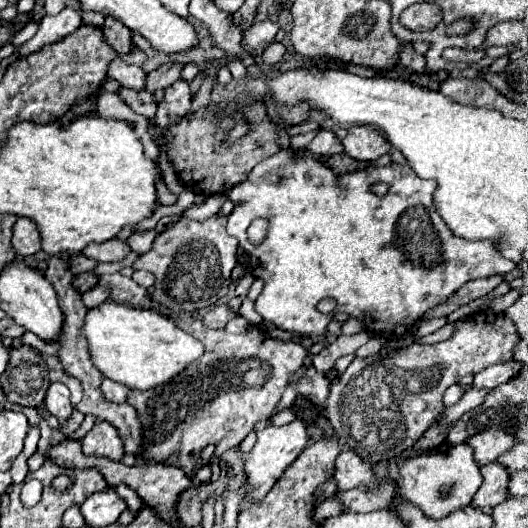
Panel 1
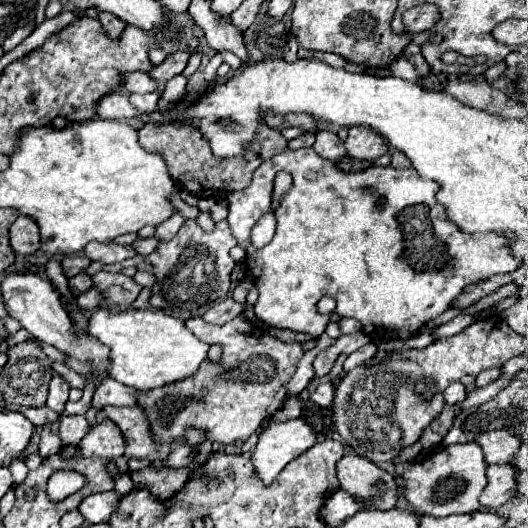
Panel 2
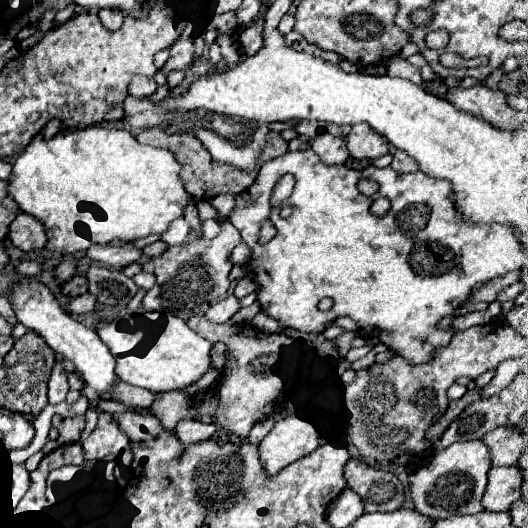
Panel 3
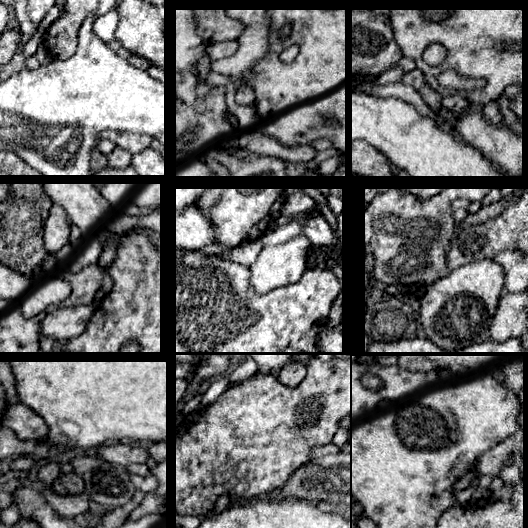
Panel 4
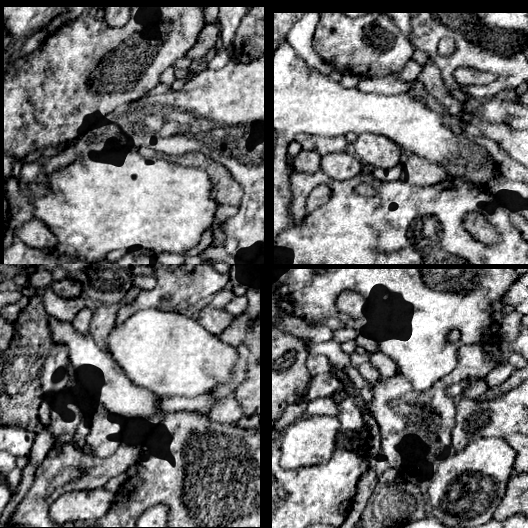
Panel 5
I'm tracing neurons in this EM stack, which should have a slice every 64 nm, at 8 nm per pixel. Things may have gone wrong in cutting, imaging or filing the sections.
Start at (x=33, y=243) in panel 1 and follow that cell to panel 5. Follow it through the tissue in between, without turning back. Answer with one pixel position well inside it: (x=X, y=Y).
(x=36, y=234)

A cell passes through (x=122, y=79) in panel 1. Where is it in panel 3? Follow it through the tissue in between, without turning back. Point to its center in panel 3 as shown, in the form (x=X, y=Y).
(x=140, y=86)

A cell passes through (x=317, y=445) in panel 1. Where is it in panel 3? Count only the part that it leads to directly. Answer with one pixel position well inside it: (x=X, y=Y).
(x=224, y=486)

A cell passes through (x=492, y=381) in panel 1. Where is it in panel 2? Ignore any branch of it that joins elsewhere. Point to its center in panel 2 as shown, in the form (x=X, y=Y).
(x=490, y=375)

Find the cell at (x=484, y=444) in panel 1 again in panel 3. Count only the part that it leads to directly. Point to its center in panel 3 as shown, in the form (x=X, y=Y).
(x=505, y=446)

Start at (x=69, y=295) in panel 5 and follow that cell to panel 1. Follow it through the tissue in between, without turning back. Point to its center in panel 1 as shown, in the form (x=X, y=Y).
(x=83, y=283)

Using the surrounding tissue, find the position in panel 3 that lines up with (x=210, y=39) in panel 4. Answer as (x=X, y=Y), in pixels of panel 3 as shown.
(x=210, y=194)

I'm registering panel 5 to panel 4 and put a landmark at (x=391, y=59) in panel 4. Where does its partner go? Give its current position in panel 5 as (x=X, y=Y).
(x=403, y=55)

